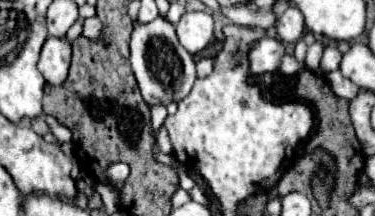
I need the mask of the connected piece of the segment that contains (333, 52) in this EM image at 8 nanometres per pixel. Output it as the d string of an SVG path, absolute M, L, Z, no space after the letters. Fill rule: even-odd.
M326 46L326 48L324 48L322 62L320 62L320 68L322 68L324 72L338 70L338 66L340 66L340 58L342 58L342 54L340 54L336 48L330 48L330 46Z

